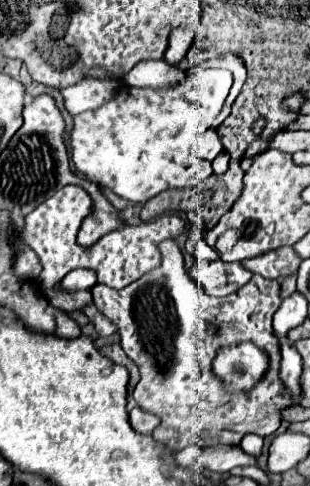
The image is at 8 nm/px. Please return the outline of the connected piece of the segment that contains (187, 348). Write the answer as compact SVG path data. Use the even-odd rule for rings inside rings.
M172 239L159 244L162 250L162 264L142 276L140 280L128 284L128 286L116 290L103 284L96 284L90 291L96 308L116 326L120 338L122 338L122 350L128 358L136 362L140 368L140 382L134 390L134 398L138 406L146 412L152 412L160 418L160 426L152 432L154 440L160 440L162 444L168 444L172 450L182 450L190 444L240 444L240 436L246 432L256 432L260 436L274 434L280 426L280 410L286 406L292 406L292 400L284 392L284 384L280 384L278 378L278 362L280 362L280 344L274 336L272 328L272 316L282 304L280 296L280 282L268 280L258 274L252 276L248 284L244 284L238 292L214 298L206 296L200 284L192 280L184 270L184 256L178 248L178 244ZM240 342L252 342L256 344L266 356L268 356L268 370L256 382L250 390L240 392L228 392L224 382L212 374L212 362L220 348L226 348L228 344L240 344ZM256 388L264 388L264 404L262 394L258 394ZM178 406L188 406L182 414L178 412Z

